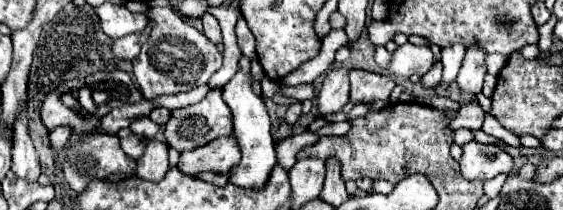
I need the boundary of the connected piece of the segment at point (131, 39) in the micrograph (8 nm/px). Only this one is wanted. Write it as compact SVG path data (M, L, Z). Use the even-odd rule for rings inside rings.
M148 17L148 25L146 25L146 29L142 31L142 33L132 33L132 35L126 35L126 37L122 37L122 39L116 39L114 41L114 47L112 47L112 53L116 55L116 57L120 57L120 59L134 59L138 53L140 53L140 47L142 47L142 43L148 39L148 35L150 35L150 29L152 29L152 19Z

